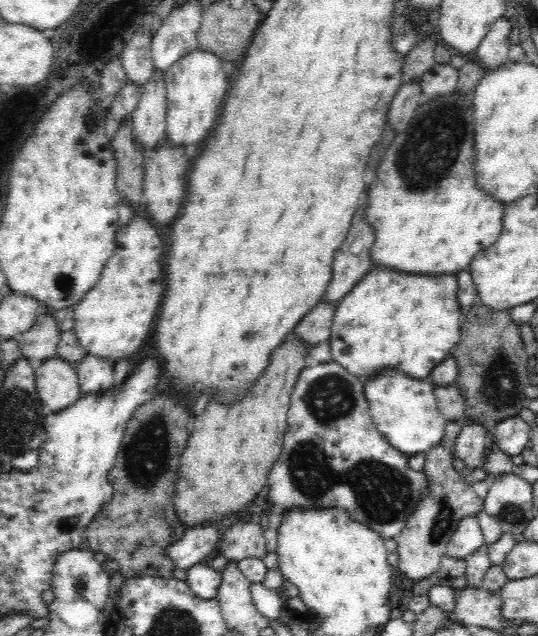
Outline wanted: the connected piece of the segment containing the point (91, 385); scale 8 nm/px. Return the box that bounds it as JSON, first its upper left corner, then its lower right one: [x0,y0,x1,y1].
[77,354,115,393]

